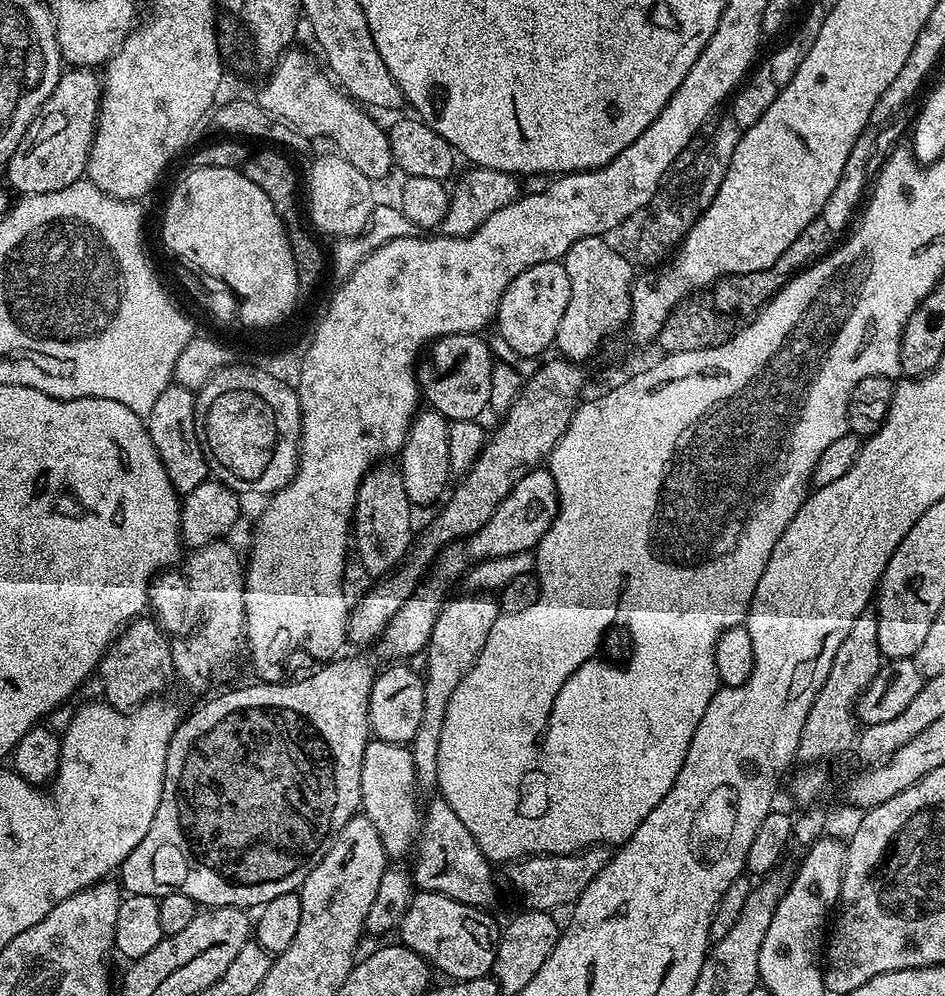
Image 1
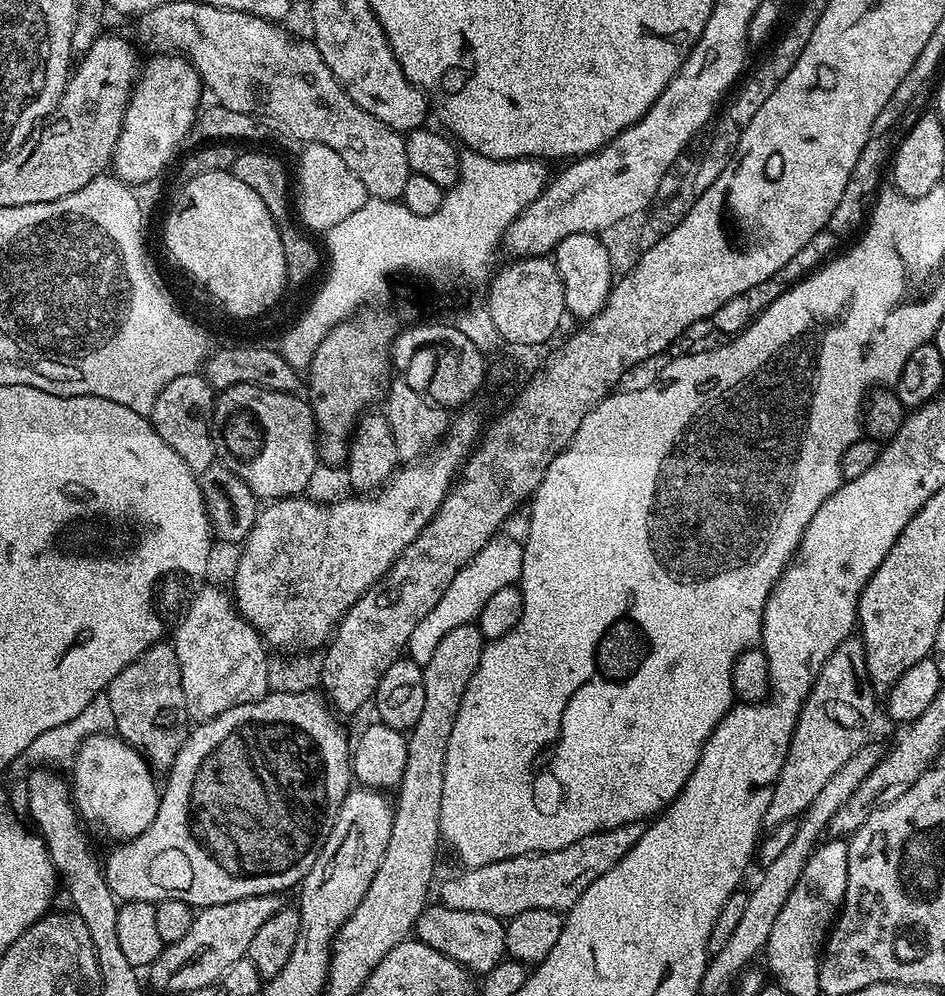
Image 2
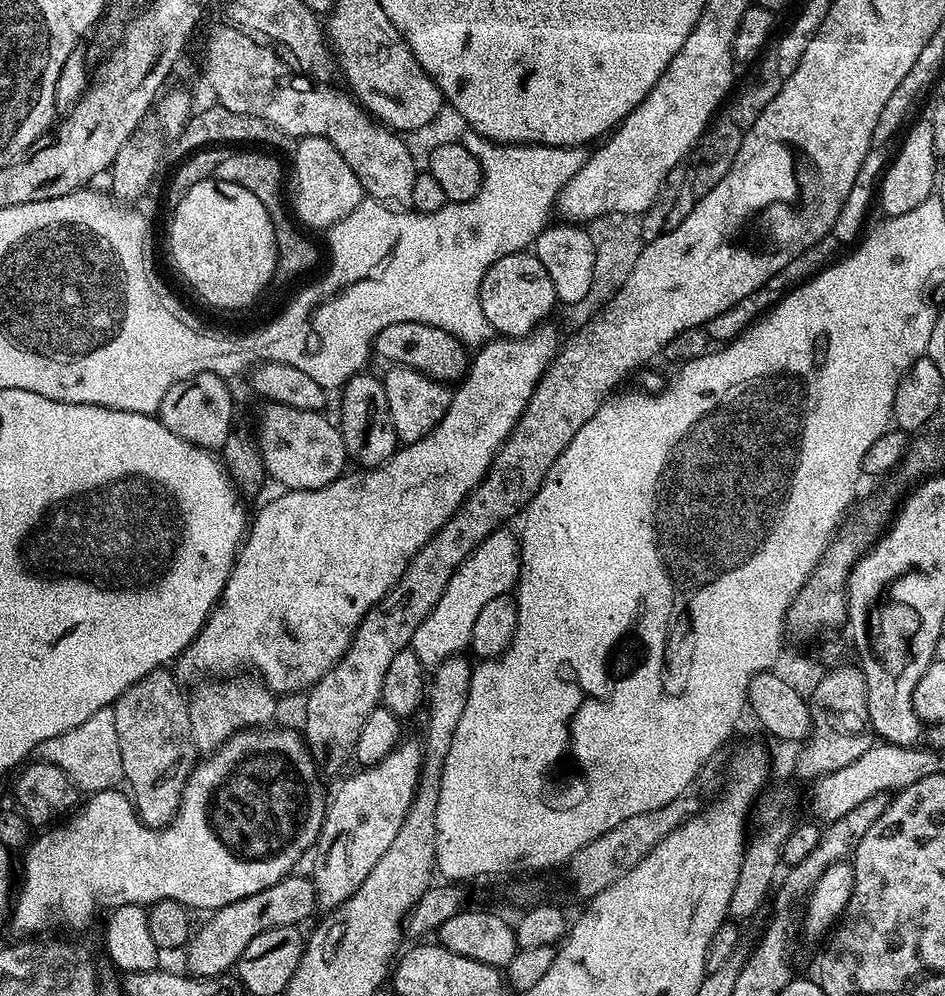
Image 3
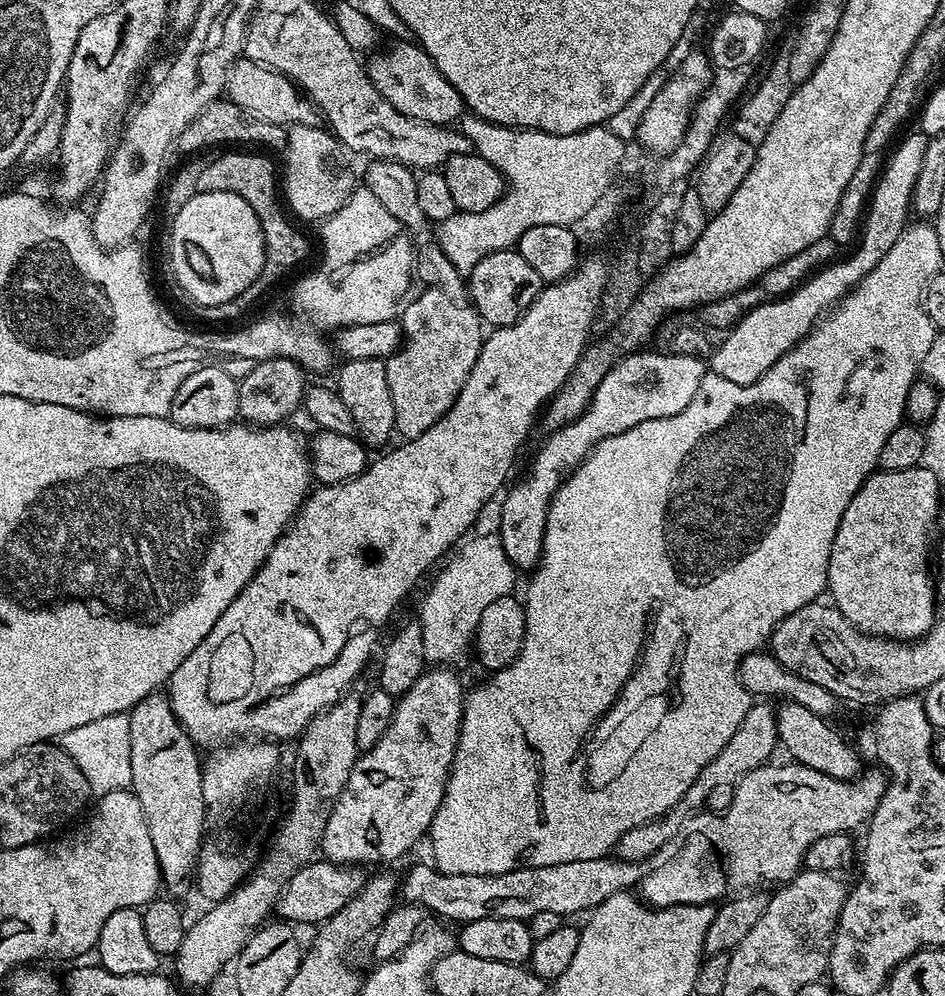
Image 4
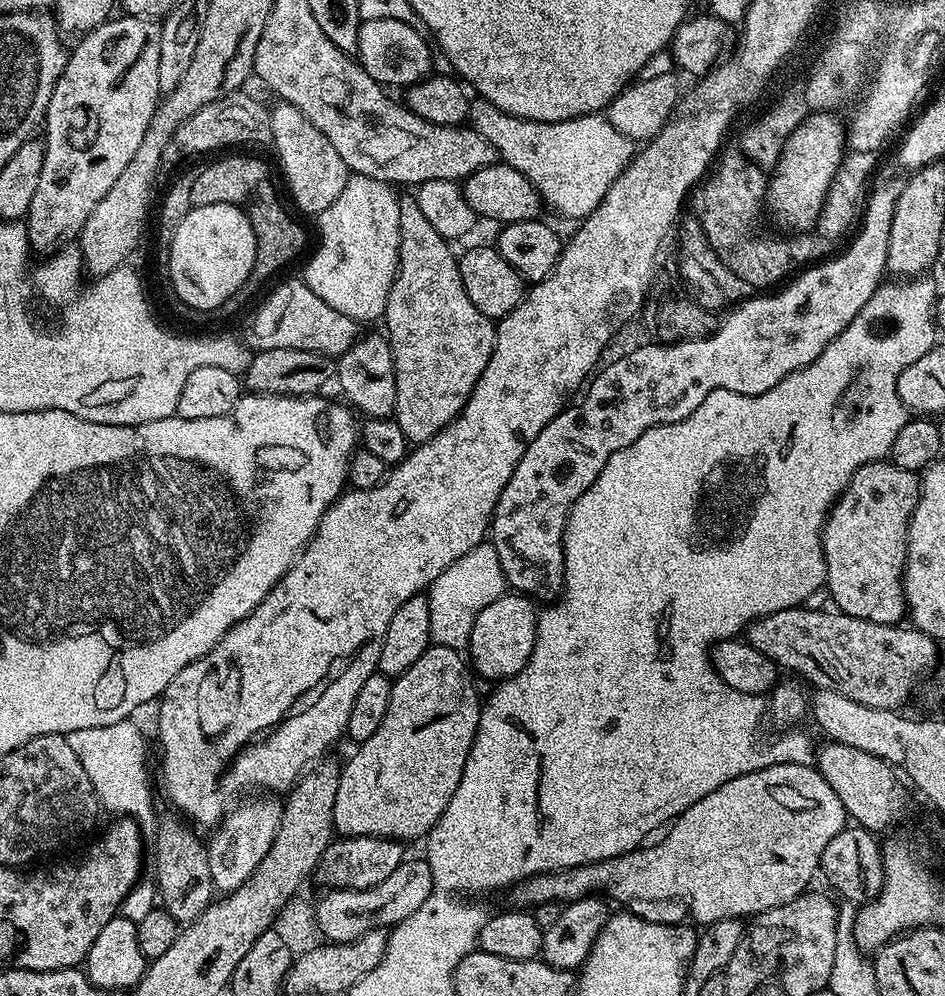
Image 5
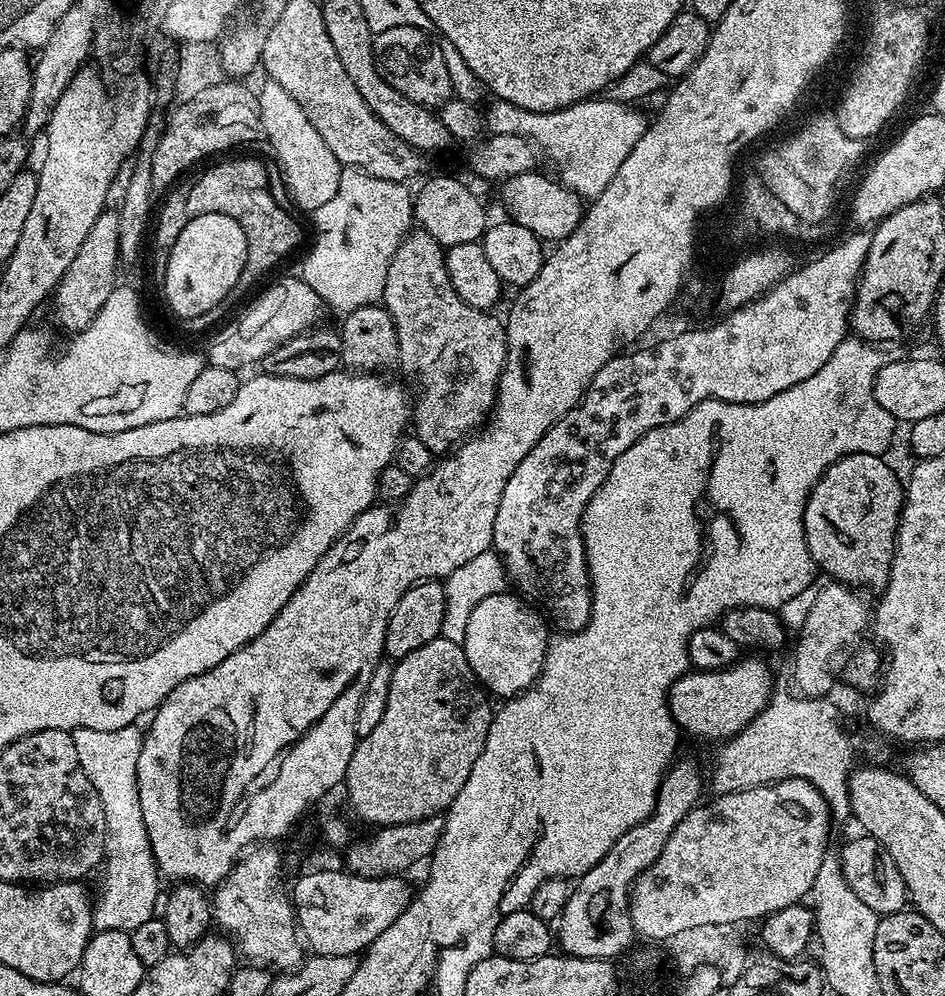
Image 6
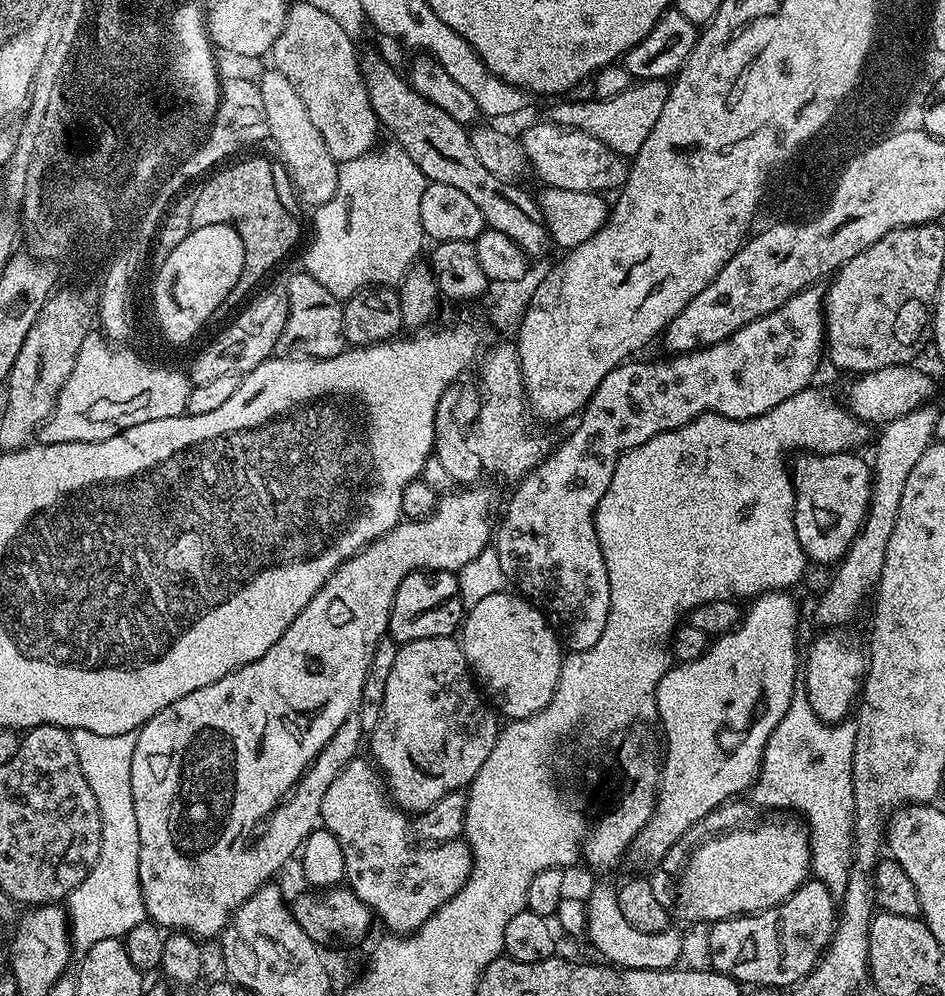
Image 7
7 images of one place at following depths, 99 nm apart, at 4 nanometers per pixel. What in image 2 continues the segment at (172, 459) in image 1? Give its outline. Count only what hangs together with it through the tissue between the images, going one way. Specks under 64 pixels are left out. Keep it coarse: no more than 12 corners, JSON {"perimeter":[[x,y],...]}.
{"perimeter":[[179,376],[154,398],[153,430],[197,474],[218,456],[214,389]]}

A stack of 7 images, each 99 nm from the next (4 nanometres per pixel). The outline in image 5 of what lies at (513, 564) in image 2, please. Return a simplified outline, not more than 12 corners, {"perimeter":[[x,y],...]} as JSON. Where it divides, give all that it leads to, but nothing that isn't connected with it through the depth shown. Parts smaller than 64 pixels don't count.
{"perimeter":[[497,551],[463,556],[430,584],[432,644],[461,651],[505,595]]}

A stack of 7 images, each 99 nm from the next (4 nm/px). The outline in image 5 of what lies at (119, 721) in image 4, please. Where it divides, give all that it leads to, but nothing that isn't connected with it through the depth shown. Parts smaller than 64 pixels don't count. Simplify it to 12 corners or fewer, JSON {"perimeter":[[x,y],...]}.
{"perimeter":[[144,732],[67,733],[105,813],[156,835]]}

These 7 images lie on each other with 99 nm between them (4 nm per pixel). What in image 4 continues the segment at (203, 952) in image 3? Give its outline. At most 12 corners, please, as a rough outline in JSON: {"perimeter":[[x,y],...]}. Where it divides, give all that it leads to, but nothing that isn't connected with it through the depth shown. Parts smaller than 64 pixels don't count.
{"perimeter":[[313,859],[290,878],[275,915],[319,926],[360,893],[363,867]]}

